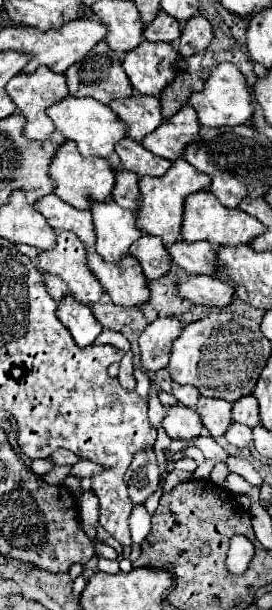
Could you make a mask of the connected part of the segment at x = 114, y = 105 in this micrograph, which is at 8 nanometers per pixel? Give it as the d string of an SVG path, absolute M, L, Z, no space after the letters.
M132 95L120 101L112 101L108 107L116 113L116 117L120 117L120 121L124 121L124 127L128 129L126 135L138 143L162 121L158 97Z

